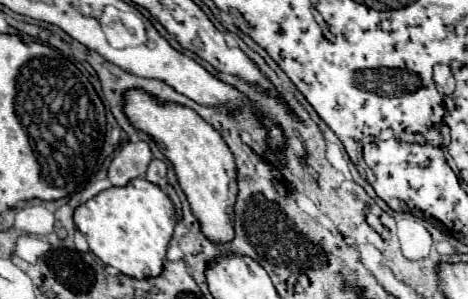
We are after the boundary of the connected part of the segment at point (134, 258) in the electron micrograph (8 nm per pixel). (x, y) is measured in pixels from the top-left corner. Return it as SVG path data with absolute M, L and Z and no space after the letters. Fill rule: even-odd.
M135 178L121 188L113 186L103 190L75 208L75 226L85 236L89 250L107 266L113 266L131 278L161 274L175 222L175 208L169 196L145 178Z

